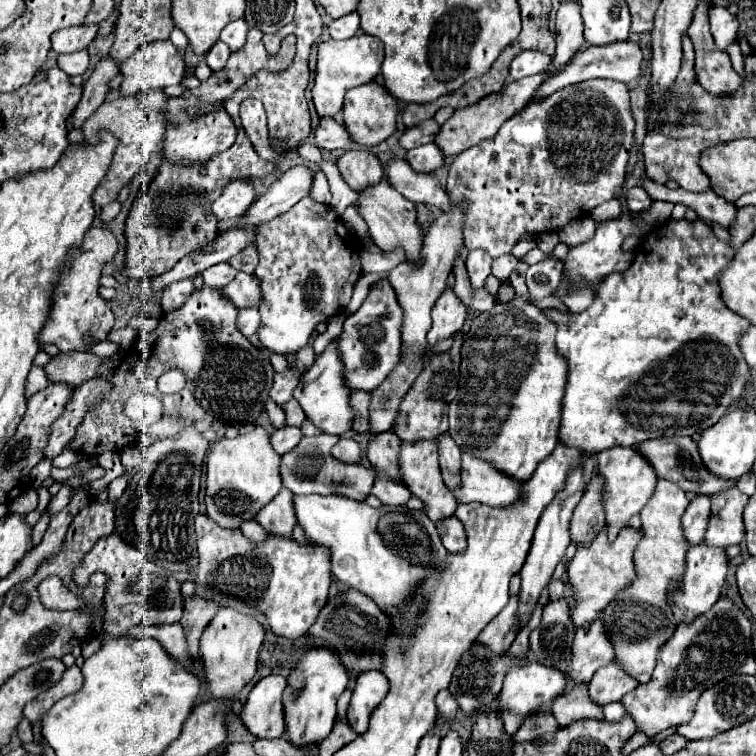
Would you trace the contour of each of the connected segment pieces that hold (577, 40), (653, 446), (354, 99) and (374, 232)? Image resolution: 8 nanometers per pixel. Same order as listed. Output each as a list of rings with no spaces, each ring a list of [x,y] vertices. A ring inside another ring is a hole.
[[[564,2],[564,6],[560,6],[556,14],[556,52],[552,56],[552,64],[556,68],[564,68],[584,46],[582,28],[580,4]]]
[[[670,436],[670,438],[654,438],[654,440],[644,440],[640,444],[634,444],[636,452],[640,452],[646,462],[656,470],[658,476],[668,478],[670,482],[676,482],[684,492],[692,490],[698,494],[712,496],[728,486],[736,486],[736,482],[724,482],[722,478],[714,478],[714,474],[708,474],[704,470],[704,464],[700,462],[700,454],[696,450],[696,442],[692,442],[690,436]]]
[[[368,82],[364,86],[348,90],[342,112],[344,112],[344,126],[354,144],[372,148],[372,146],[378,146],[382,140],[386,140],[396,130],[396,116],[398,116],[396,100],[392,100],[392,94],[388,94],[384,86],[376,82]]]
[[[382,178],[382,182],[372,186],[372,188],[368,186],[368,188],[360,190],[354,206],[358,208],[360,216],[366,220],[366,224],[370,228],[370,236],[380,250],[392,250],[392,248],[400,246],[400,248],[406,250],[406,260],[408,262],[416,260],[416,254],[420,252],[420,242],[424,240],[422,230],[416,222],[416,206],[410,200],[406,200],[400,192],[396,192],[388,184],[386,178]]]

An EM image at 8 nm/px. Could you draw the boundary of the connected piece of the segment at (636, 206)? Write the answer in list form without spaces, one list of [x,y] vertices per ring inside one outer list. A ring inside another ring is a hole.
[[[634,186],[634,188],[630,188],[626,194],[626,200],[628,200],[628,208],[632,210],[632,212],[640,212],[640,210],[646,210],[650,204],[652,204],[652,200],[648,198],[648,194],[640,188],[640,186]]]

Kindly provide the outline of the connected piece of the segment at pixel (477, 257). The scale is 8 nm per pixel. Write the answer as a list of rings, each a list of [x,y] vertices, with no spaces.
[[[472,250],[466,258],[466,268],[470,274],[470,284],[474,290],[484,286],[484,280],[490,276],[490,264],[492,258],[484,254],[484,250]]]

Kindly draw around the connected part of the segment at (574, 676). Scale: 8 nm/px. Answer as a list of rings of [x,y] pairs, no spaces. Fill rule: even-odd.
[[[592,622],[588,630],[576,630],[566,666],[566,678],[574,684],[588,684],[594,672],[612,662],[612,646],[600,630],[600,622]]]

